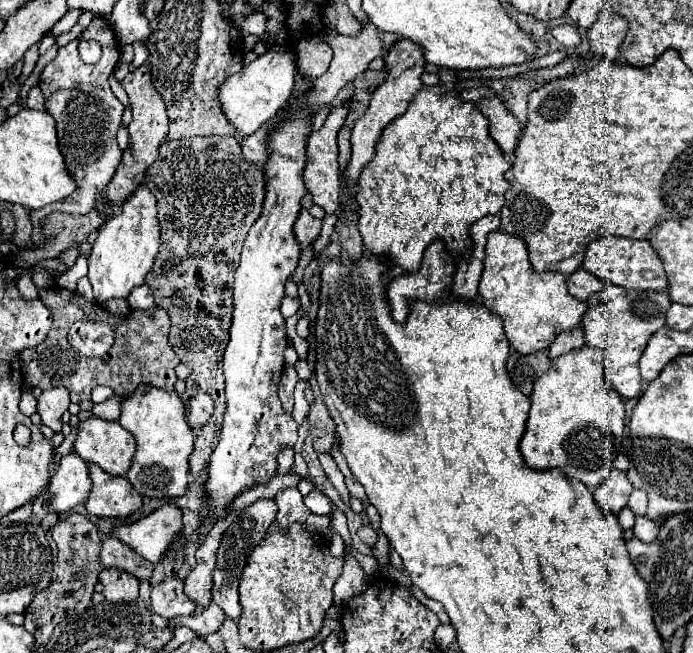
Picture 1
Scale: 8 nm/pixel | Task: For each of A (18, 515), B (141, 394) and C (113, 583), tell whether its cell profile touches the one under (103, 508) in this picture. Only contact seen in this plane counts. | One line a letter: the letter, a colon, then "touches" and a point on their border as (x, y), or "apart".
A: apart
B: touches (134, 487)
C: apart

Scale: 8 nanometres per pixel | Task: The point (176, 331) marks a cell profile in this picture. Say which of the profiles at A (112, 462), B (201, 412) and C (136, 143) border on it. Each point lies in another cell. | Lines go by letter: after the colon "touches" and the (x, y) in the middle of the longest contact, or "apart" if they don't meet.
A: apart
B: touches (212, 400)
C: touches (155, 160)

